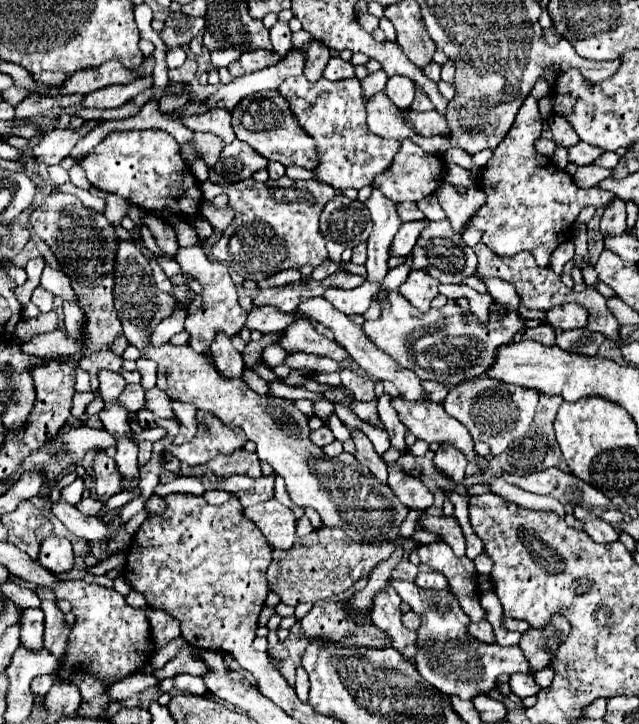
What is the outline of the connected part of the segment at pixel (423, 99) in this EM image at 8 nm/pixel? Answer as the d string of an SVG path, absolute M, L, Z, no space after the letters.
M415 88L415 100L411 104L411 110L413 112L429 112L429 110L433 110L433 104L429 104L427 96L423 92L419 92L419 88Z

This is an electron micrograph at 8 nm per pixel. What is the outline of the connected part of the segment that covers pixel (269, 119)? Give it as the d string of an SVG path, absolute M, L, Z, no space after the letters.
M257 92L253 96L247 96L237 104L237 108L231 110L231 124L237 140L249 144L255 152L259 152L267 160L281 162L283 166L303 166L307 170L313 170L317 164L317 152L313 138L309 138L301 126L297 124L295 116L289 112L287 100L277 92Z

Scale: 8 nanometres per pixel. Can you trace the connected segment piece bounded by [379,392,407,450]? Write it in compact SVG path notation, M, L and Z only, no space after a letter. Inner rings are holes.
M387 392L379 398L379 418L383 420L385 430L387 430L389 438L391 438L391 446L397 448L397 450L403 450L405 448L405 440L403 438L405 438L407 428L405 428L405 424L401 424L397 412L393 410L391 396Z

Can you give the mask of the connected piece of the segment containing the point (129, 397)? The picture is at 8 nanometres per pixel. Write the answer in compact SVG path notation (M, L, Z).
M127 384L123 396L119 396L121 406L125 406L129 412L131 410L141 410L145 404L145 390L141 388L141 384Z

